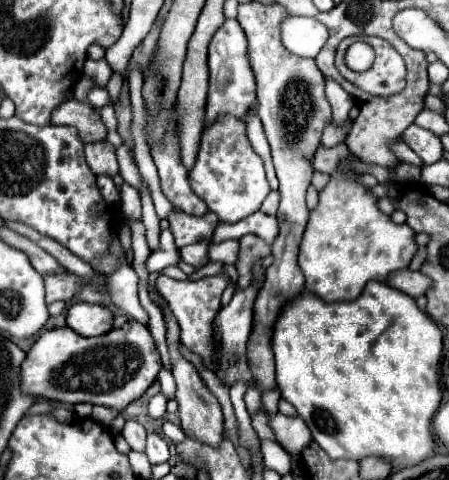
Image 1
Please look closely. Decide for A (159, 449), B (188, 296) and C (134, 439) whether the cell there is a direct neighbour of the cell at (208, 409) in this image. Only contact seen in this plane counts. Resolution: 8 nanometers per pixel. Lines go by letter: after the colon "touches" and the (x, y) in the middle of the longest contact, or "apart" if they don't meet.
A: apart
B: touches (170, 311)
C: apart

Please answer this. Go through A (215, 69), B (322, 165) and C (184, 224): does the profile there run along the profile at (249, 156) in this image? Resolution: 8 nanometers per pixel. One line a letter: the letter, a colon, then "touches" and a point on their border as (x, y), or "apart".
A: touches (223, 115)
B: apart
C: touches (215, 214)

